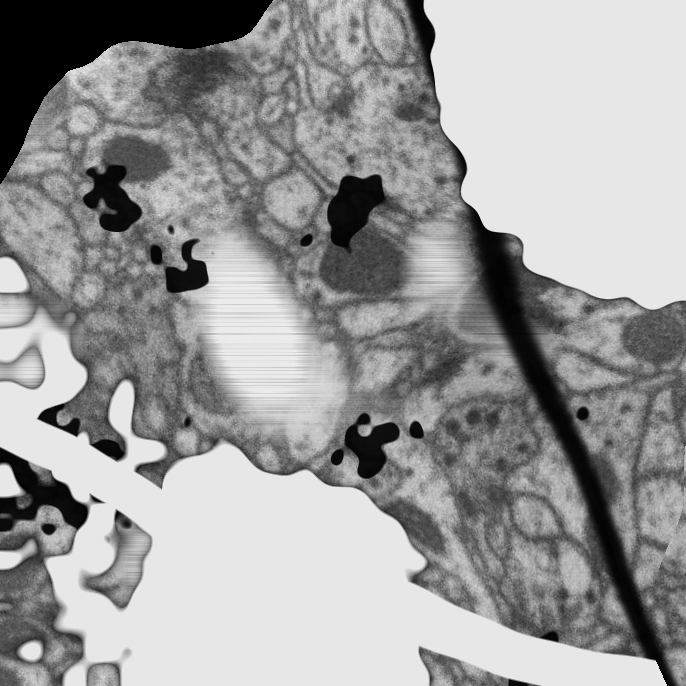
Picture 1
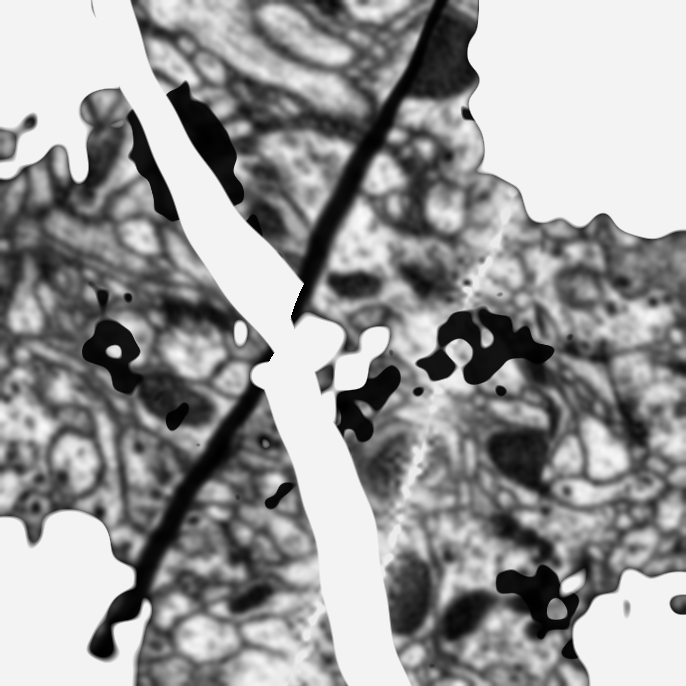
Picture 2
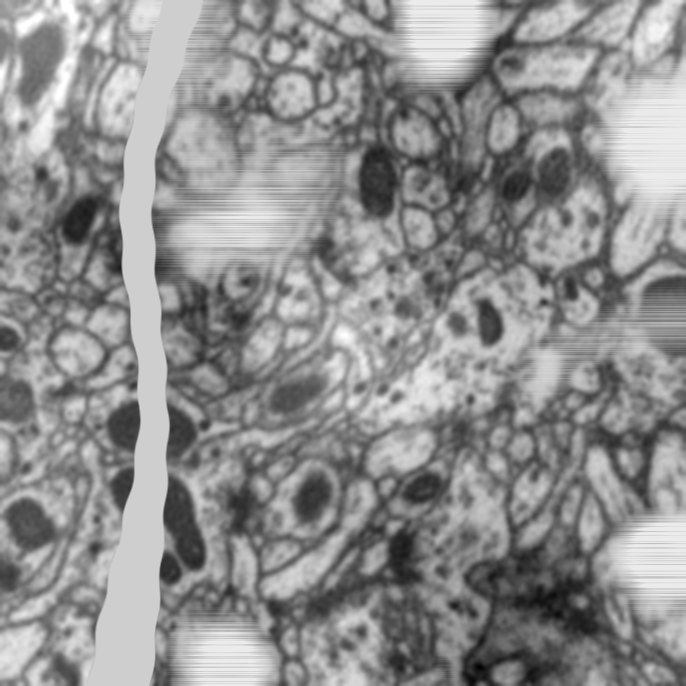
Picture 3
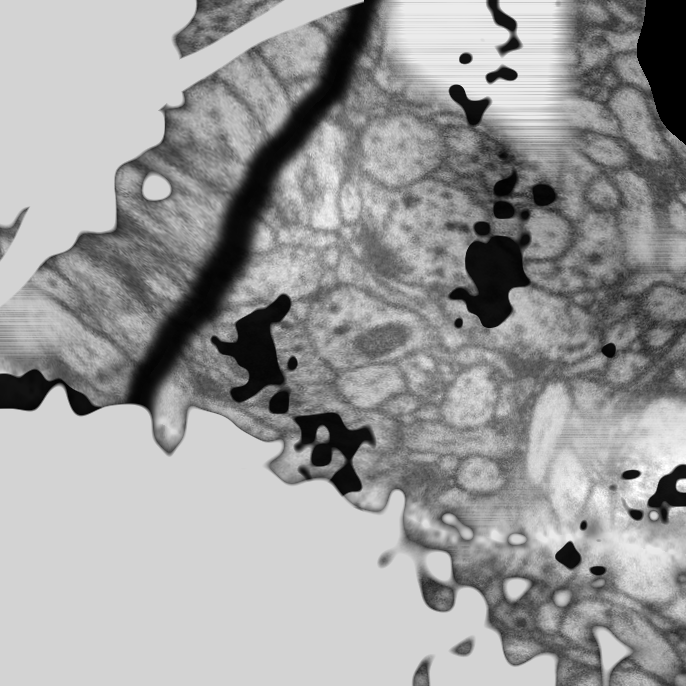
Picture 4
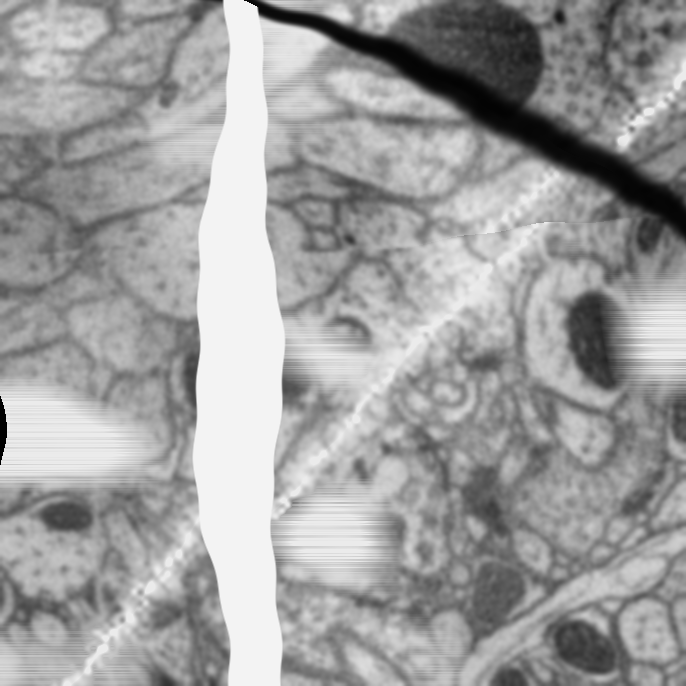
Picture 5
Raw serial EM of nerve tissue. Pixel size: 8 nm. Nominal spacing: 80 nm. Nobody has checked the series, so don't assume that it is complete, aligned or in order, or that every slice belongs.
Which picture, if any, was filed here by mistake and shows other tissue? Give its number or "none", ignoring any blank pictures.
5

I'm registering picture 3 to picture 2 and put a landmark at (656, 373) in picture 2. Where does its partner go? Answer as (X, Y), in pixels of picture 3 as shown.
(389, 615)

